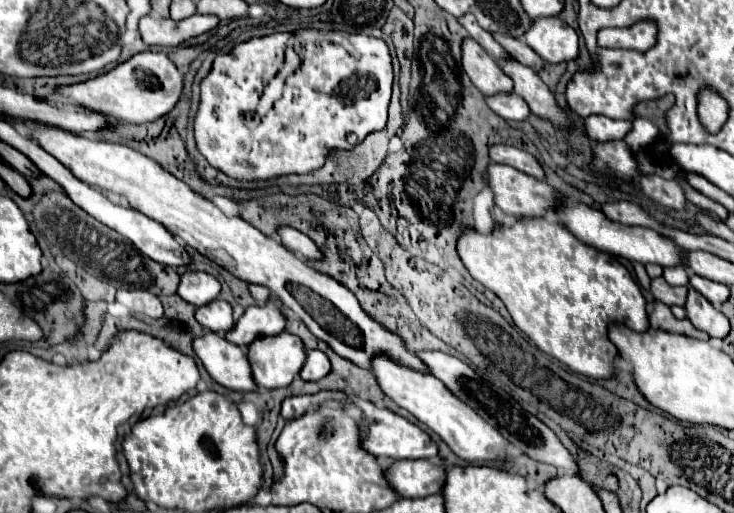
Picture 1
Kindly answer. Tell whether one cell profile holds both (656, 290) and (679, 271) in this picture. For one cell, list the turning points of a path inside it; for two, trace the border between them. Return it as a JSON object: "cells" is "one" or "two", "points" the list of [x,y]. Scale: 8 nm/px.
{"cells":"two","points":[[662,276],[664,277],[666,282],[670,284],[670,286],[677,287],[688,285]]}

